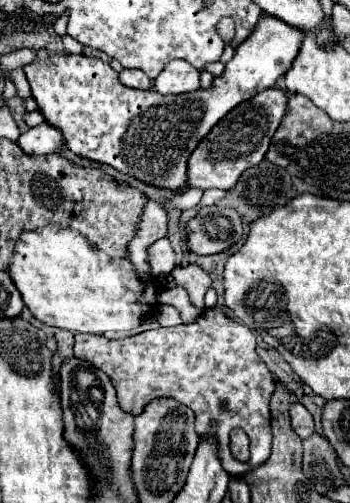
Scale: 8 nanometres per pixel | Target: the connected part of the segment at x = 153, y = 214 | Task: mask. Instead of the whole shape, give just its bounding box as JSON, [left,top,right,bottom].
[127,202,169,280]

